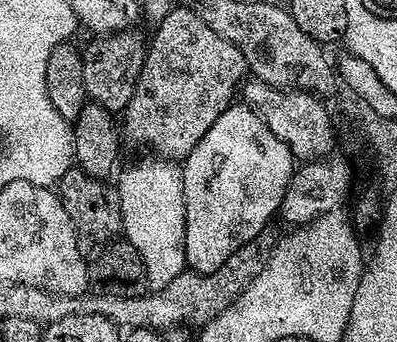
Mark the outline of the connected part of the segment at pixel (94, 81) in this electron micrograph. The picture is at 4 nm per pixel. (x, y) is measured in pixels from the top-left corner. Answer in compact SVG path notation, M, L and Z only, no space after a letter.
M136 30L116 31L113 35L90 38L90 43L83 47L83 85L85 94L92 102L112 113L124 112L125 106L135 93L139 73L145 64L146 40L136 35Z

